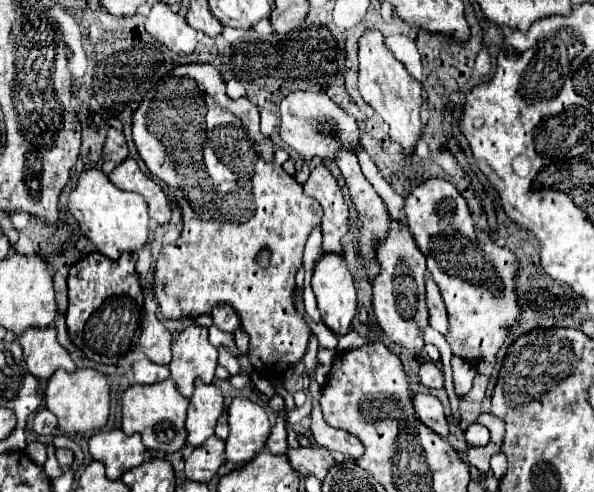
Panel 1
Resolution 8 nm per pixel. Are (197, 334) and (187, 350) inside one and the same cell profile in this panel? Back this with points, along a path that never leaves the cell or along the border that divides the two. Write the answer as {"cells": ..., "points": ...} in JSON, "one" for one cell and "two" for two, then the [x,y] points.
{"cells":"one","points":[[192,342]]}

